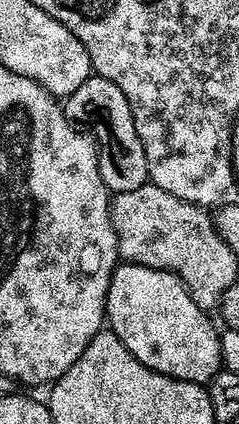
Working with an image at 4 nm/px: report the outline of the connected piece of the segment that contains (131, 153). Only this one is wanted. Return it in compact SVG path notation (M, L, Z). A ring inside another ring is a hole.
M92 74L88 80L81 82L81 86L77 86L77 90L73 90L71 96L62 101L62 105L63 113L72 124L89 129L95 147L99 150L101 182L105 182L108 193L137 190L137 186L148 183L145 146L141 146L141 138L133 122L133 110L129 110L129 102L125 94L121 94L120 88Z

